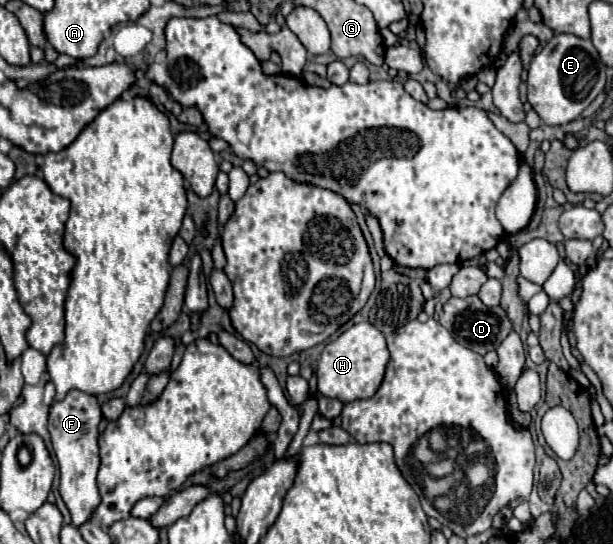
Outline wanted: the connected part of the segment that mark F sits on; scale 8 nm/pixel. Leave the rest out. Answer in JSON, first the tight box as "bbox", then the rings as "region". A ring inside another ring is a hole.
{"bbox":[49,390,101,528],"region":[[[71,390],[61,402],[53,402],[49,410],[49,434],[61,472],[59,494],[71,512],[75,528],[91,520],[91,514],[97,510],[97,504],[101,502],[97,490],[99,422],[101,422],[101,408],[97,404],[97,398],[79,390]]]}

